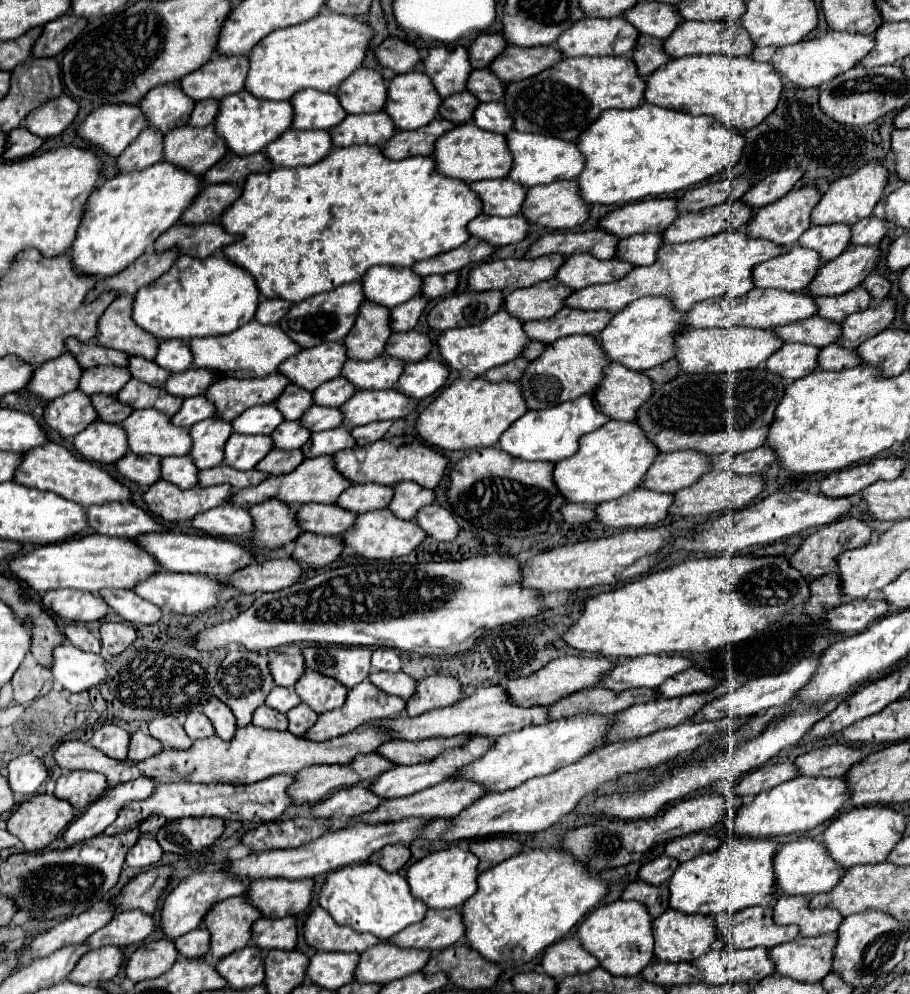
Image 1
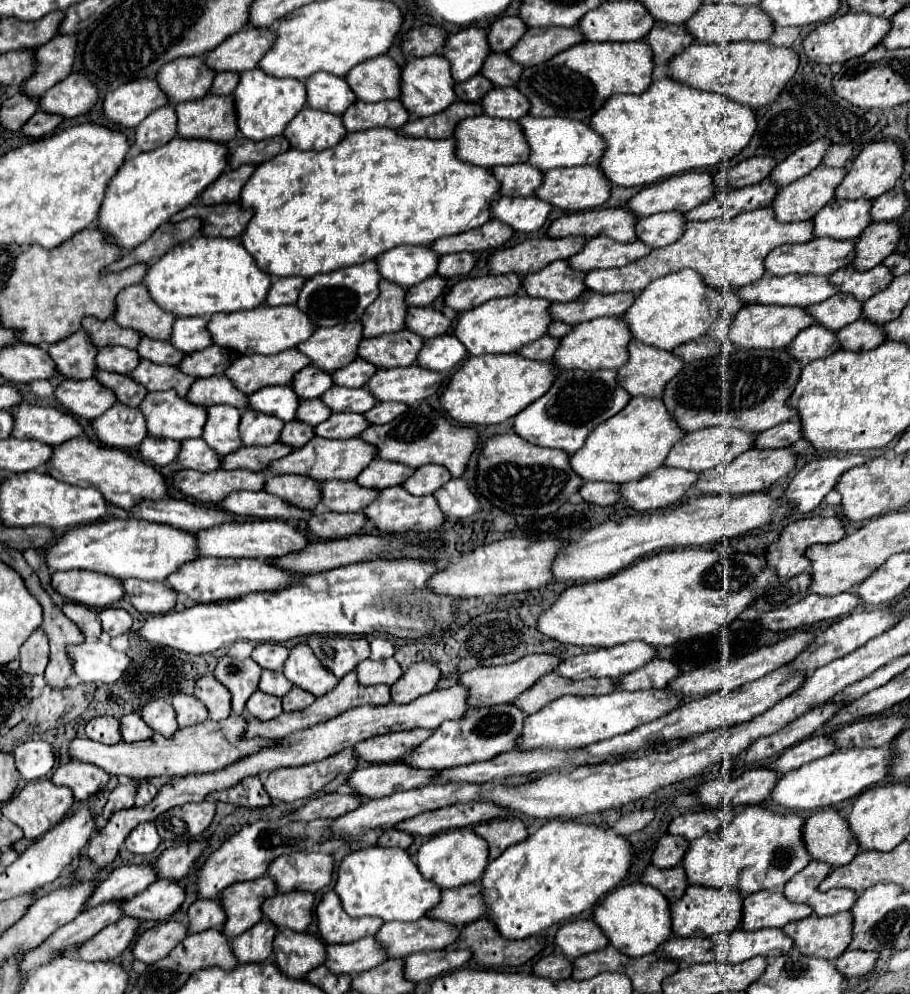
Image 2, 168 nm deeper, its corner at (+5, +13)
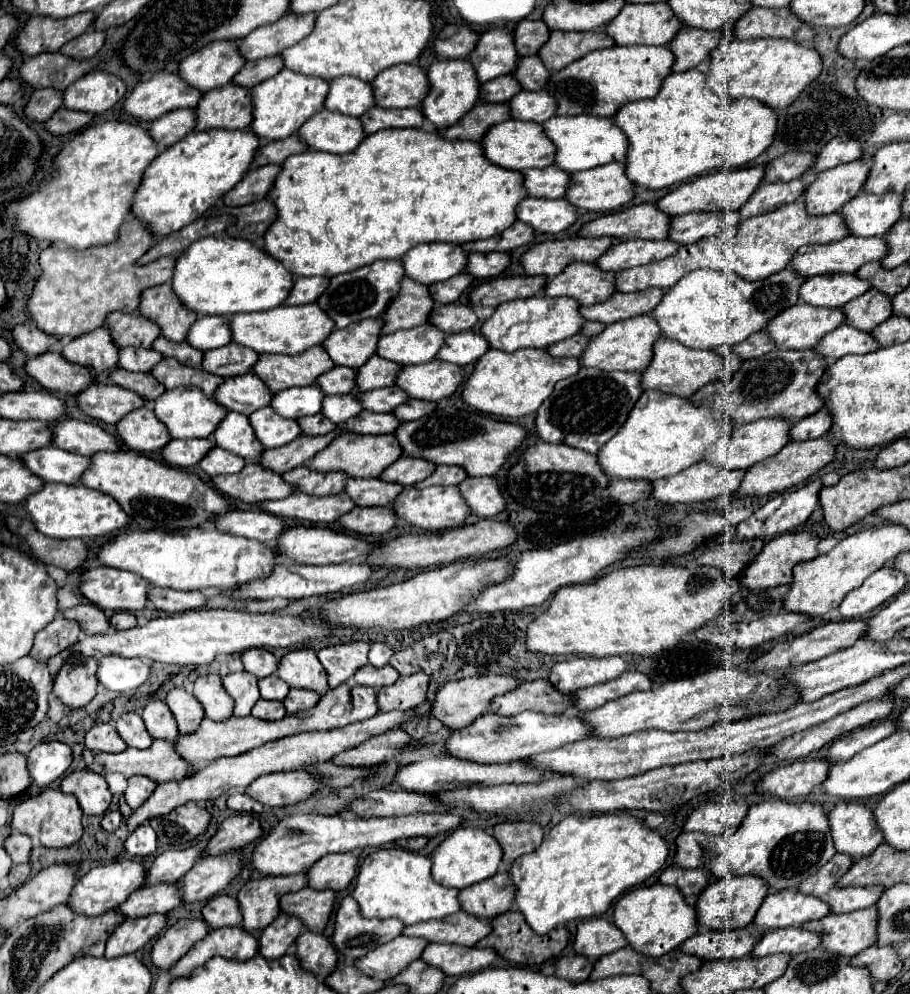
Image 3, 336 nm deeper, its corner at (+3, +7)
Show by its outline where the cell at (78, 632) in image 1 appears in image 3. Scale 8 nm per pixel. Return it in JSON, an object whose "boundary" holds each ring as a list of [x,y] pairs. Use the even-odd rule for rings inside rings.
{"boundary":[[[80,603],[74,609],[66,609],[64,617],[76,621],[86,635],[100,635],[100,633],[110,631],[108,617],[104,615],[104,611],[98,609],[96,605],[90,605],[90,603]]]}

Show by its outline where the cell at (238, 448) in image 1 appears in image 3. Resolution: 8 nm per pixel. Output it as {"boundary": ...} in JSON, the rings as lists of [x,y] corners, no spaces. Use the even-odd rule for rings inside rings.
{"boundary":[[[272,407],[254,411],[250,415],[250,425],[264,449],[288,445],[292,439],[296,439],[300,435],[298,423],[292,419],[280,417]]]}

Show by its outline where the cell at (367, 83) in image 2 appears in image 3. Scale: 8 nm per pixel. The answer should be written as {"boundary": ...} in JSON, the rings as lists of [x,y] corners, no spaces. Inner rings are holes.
{"boundary":[[[400,63],[384,69],[378,73],[372,81],[372,91],[374,91],[374,101],[378,107],[420,107],[422,97],[428,93],[428,79],[426,73],[414,65],[414,63]]]}

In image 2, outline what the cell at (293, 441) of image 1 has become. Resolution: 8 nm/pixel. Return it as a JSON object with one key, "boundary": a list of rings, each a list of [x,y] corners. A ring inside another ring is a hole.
{"boundary":[[[304,399],[304,401],[300,401],[296,419],[310,423],[310,425],[318,425],[318,423],[326,421],[330,415],[332,415],[332,411],[330,411],[330,407],[326,407],[326,403],[322,403],[322,399]]]}

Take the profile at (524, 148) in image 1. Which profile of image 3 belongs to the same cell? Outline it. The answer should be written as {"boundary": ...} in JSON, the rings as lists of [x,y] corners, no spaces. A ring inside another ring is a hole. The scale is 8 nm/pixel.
{"boundary":[[[584,115],[552,117],[542,127],[544,127],[546,137],[556,147],[554,165],[558,165],[558,169],[564,169],[566,173],[574,173],[592,169],[598,165],[622,161],[622,157],[626,157],[626,151],[628,151],[626,135],[612,123],[612,119],[606,119],[606,117],[604,119],[602,117],[584,117]]]}

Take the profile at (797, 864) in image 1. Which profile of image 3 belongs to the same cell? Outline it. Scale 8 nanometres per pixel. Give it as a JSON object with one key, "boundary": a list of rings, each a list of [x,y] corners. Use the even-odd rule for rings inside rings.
{"boundary":[[[842,801],[828,813],[830,833],[838,853],[846,853],[852,859],[870,855],[880,843],[880,831],[872,821],[872,811],[854,801]]]}

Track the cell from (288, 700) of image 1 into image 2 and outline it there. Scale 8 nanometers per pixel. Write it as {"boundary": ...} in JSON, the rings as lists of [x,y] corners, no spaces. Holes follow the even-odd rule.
{"boundary":[[[262,671],[260,691],[276,697],[284,697],[286,691],[292,689],[292,683],[280,671]]]}

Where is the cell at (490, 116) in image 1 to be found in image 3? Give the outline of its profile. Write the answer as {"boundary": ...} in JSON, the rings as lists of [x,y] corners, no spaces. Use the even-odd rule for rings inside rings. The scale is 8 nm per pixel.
{"boundary":[[[520,91],[508,101],[508,107],[512,119],[534,123],[544,123],[556,113],[556,101],[546,91]]]}

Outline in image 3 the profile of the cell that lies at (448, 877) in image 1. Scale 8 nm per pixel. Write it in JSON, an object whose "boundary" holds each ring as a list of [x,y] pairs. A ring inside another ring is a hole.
{"boundary":[[[458,827],[432,853],[432,877],[444,887],[464,889],[492,877],[498,871],[500,859],[502,849],[490,833],[476,827]]]}

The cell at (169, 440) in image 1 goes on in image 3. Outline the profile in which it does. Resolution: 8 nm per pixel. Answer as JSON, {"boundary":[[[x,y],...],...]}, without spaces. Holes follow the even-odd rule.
{"boundary":[[[178,387],[172,391],[164,391],[154,401],[154,413],[158,421],[162,421],[168,429],[168,435],[172,439],[206,439],[212,435],[212,431],[218,427],[218,423],[224,419],[226,409],[220,407],[214,399],[206,397],[196,387]]]}

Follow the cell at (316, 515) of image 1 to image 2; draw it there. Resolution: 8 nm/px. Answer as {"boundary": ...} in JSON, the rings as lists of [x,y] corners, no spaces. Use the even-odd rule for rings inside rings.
{"boundary":[[[326,481],[322,483],[322,503],[330,511],[338,513],[350,513],[350,511],[362,511],[362,507],[370,505],[380,491],[366,489],[358,485],[356,481]]]}

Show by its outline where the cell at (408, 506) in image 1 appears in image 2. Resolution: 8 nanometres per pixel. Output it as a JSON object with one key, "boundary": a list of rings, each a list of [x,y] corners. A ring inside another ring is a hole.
{"boundary":[[[422,465],[416,469],[416,473],[404,481],[404,489],[408,489],[412,495],[430,495],[434,491],[438,491],[438,487],[442,487],[444,483],[450,481],[450,471],[446,471],[446,467],[438,467],[438,465]]]}

